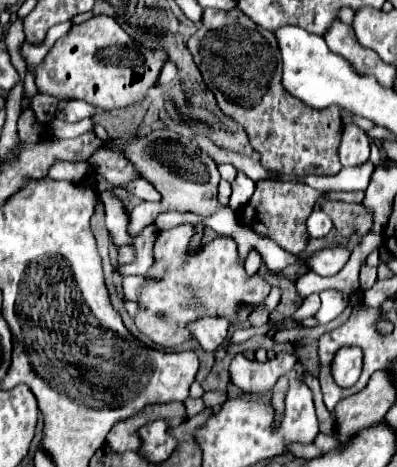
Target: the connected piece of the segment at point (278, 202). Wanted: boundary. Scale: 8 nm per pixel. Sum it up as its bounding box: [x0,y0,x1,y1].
[240,180,324,252]

